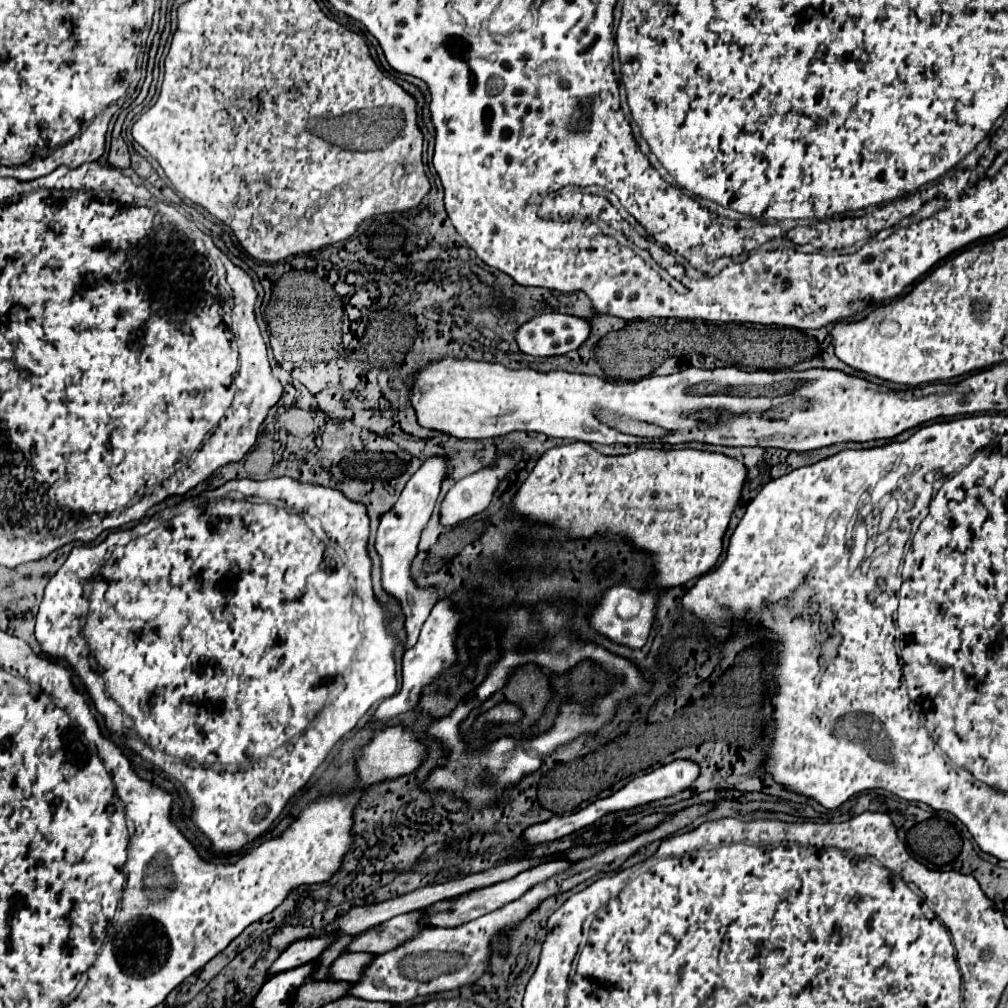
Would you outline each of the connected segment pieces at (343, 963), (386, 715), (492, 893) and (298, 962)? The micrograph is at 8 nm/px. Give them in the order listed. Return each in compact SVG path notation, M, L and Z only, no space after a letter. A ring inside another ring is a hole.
M343 953L339 959L333 961L331 969L329 969L329 979L335 981L347 981L347 983L355 983L363 969L367 967L367 963L373 959L375 955L365 955L365 953Z
M439 601L433 607L431 615L427 617L427 621L425 621L425 625L421 629L421 635L419 635L417 645L413 649L405 651L405 655L403 655L403 661L401 661L401 679L403 679L401 689L393 697L385 699L379 705L377 713L375 713L375 717L379 721L393 719L399 713L405 713L405 711L413 709L419 703L419 697L421 697L423 687L431 685L431 681L435 681L435 677L441 673L441 669L450 669L453 667L457 659L457 653L455 653L455 637L457 637L459 625L461 625L461 613L457 613L449 601Z
M553 861L553 863L547 863L547 865L541 865L541 867L535 867L535 869L529 869L529 871L523 871L519 873L517 877L509 879L509 881L501 881L501 883L495 883L493 887L483 887L483 889L475 889L467 895L459 895L459 897L453 897L453 899L445 899L445 901L437 901L433 907L425 907L423 909L423 923L425 925L431 925L431 927L457 927L457 925L463 925L467 921L473 921L481 915L487 915L515 899L519 899L525 891L529 891L533 885L537 885L539 881L545 881L547 877L553 877L561 871L565 871L571 863L569 861Z
M323 935L323 937L315 937L315 939L303 939L303 941L295 941L291 947L287 947L275 961L275 965L271 965L271 973L267 973L269 977L285 973L289 969L297 969L305 963L311 963L335 937L333 935Z

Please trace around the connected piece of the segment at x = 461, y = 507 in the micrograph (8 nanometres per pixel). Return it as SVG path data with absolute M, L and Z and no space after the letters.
M511 453L505 457L499 457L499 463L491 469L477 471L469 477L463 477L457 481L445 495L441 503L441 517L439 523L443 527L457 525L465 519L471 519L473 515L487 509L499 481L515 467L515 463L521 459L521 453Z

